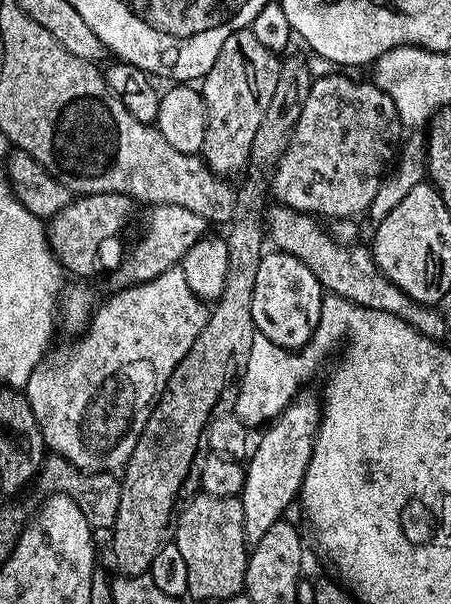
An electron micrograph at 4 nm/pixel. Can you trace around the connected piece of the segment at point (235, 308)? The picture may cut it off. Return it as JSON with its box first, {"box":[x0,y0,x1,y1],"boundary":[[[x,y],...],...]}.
{"box":[112,55,314,577],"boundary":[[[298,55],[285,56],[277,71],[275,94],[268,103],[264,119],[260,119],[260,127],[256,127],[256,139],[252,139],[250,148],[250,163],[248,174],[250,178],[243,183],[242,189],[237,190],[238,212],[236,220],[229,226],[230,233],[225,234],[228,247],[228,279],[224,279],[224,291],[213,302],[209,310],[206,326],[192,343],[188,355],[180,359],[176,371],[168,379],[166,389],[162,392],[158,402],[154,404],[152,415],[140,435],[136,439],[136,447],[126,461],[124,472],[120,477],[120,492],[118,494],[118,514],[112,523],[114,529],[114,565],[123,577],[145,577],[152,567],[152,559],[160,547],[167,544],[171,536],[172,518],[175,516],[174,504],[178,501],[178,492],[186,481],[186,476],[195,468],[198,444],[204,441],[204,434],[215,416],[218,404],[226,393],[226,388],[233,386],[242,376],[242,370],[248,363],[248,355],[252,351],[252,339],[255,335],[254,320],[252,319],[252,295],[256,291],[256,270],[260,267],[260,259],[264,252],[264,221],[263,213],[268,205],[268,174],[278,164],[282,153],[289,145],[290,137],[294,134],[297,119],[303,107],[303,101],[311,88],[314,77],[308,67],[307,58]]]}

